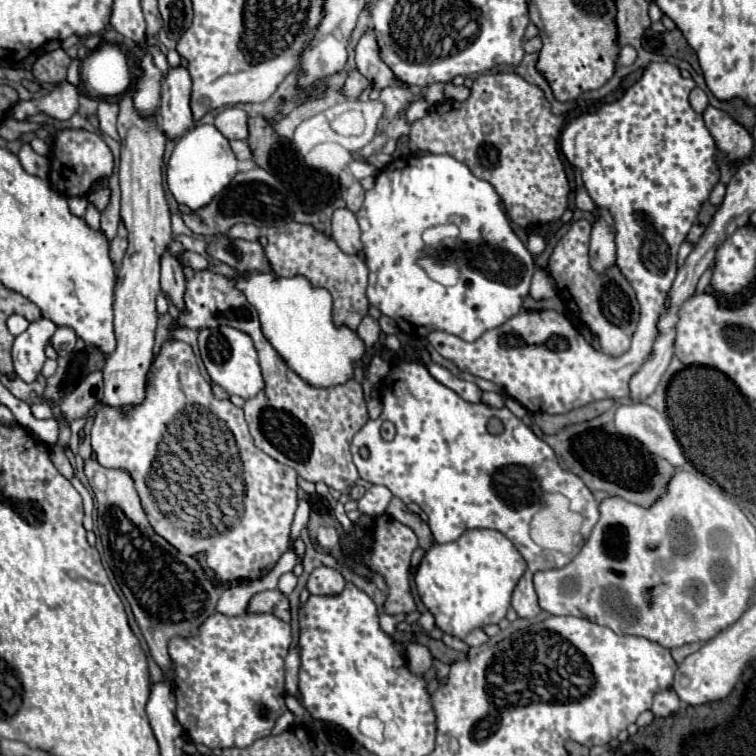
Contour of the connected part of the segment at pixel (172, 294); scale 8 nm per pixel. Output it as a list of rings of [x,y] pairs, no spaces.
[[[169,247],[161,255],[161,291],[169,295],[169,299],[179,307],[181,311],[181,301],[185,293],[185,275],[177,259],[171,255]]]

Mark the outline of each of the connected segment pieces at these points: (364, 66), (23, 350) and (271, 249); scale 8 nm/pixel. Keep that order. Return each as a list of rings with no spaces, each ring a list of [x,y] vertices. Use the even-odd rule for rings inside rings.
[[[367,29],[361,35],[355,47],[355,65],[371,81],[373,89],[381,91],[385,87],[399,87],[399,79],[379,57],[379,45],[373,29]]]
[[[41,319],[33,321],[27,331],[15,337],[13,365],[17,377],[21,377],[25,383],[33,383],[41,373],[41,367],[46,360],[45,347],[56,329],[49,319]]]
[[[287,223],[283,227],[267,229],[267,247],[265,255],[271,263],[271,269],[277,275],[293,277],[297,273],[309,277],[313,285],[321,285],[329,289],[333,295],[333,319],[337,325],[347,325],[349,329],[357,329],[361,317],[367,315],[367,265],[355,255],[345,255],[337,243],[321,233],[317,233],[311,225]]]

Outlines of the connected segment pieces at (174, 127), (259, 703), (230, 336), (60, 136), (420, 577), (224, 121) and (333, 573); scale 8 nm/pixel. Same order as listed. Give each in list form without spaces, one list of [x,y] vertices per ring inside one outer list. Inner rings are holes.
[[[169,69],[169,77],[165,77],[165,85],[161,89],[159,117],[159,127],[169,141],[179,139],[191,127],[195,127],[191,113],[191,77],[187,69]]]
[[[213,613],[205,619],[195,635],[171,637],[167,651],[173,663],[173,691],[177,697],[177,721],[195,745],[209,749],[247,747],[253,741],[267,737],[275,721],[287,711],[285,707],[285,657],[291,645],[291,627],[273,613],[241,613],[227,617]]]
[[[217,327],[217,329],[201,329],[199,331],[199,351],[205,363],[209,377],[221,385],[229,395],[239,395],[243,399],[255,397],[265,389],[261,367],[257,361],[257,351],[247,333],[233,327]]]
[[[63,129],[55,135],[51,147],[51,185],[63,195],[87,195],[91,185],[111,175],[113,171],[113,155],[99,133],[91,133],[85,129]]]
[[[473,529],[463,533],[457,541],[433,545],[415,575],[417,591],[425,607],[435,615],[435,623],[443,633],[465,639],[473,629],[499,623],[507,609],[509,597],[525,573],[525,559],[517,553],[513,543],[497,531]]]
[[[227,107],[215,117],[215,127],[227,137],[227,139],[247,139],[247,113],[239,107]]]
[[[317,567],[313,569],[307,589],[311,593],[341,593],[341,589],[345,587],[345,579],[341,575],[341,571],[333,569],[333,567]]]

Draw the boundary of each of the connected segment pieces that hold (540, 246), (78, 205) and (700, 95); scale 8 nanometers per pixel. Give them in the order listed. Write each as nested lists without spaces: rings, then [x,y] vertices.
[[[529,235],[529,241],[527,241],[527,249],[533,257],[537,257],[543,249],[545,249],[545,241],[541,235]]]
[[[67,197],[67,203],[69,203],[69,209],[73,215],[77,217],[83,217],[85,215],[85,207],[87,207],[87,197]]]
[[[695,87],[695,89],[691,91],[691,95],[689,95],[689,105],[693,107],[693,111],[695,111],[695,113],[703,113],[703,111],[705,111],[705,107],[709,105],[705,91],[703,91],[703,89],[699,89],[699,87]]]

